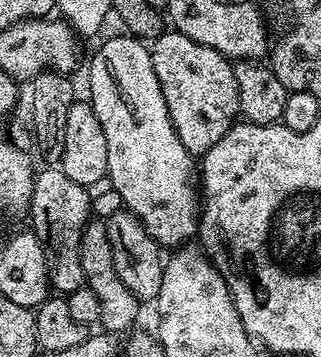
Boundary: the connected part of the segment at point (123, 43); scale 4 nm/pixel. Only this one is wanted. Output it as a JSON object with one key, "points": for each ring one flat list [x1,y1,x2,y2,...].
{"points":[[121,34,122,36,114,36,111,40,104,41,100,48,95,52,90,64,90,96,89,103,93,106,93,112,100,119,100,124,104,127,104,138,107,139,108,149,108,172,107,178,112,183,112,189,115,195,119,195,123,204,134,216,138,216,142,220,142,224,148,230,149,234,160,246,168,248,179,247,187,243,188,238,195,237,200,219,200,192,198,189,198,168,195,157,187,150,179,135,176,134,175,127,172,126,171,115,168,114,167,103,164,100,163,91,160,90,160,82,156,78,156,70,152,66,152,58,150,57,150,48,136,36,129,34]]}

